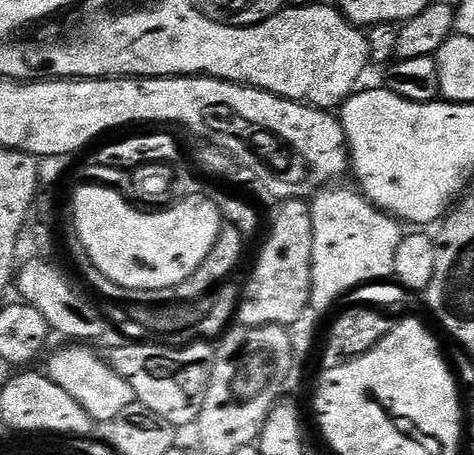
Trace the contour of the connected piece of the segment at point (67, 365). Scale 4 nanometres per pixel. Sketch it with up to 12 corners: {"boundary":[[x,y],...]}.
{"boundary":[[66,344],[46,377],[95,423],[136,401],[130,385],[89,345]]}

